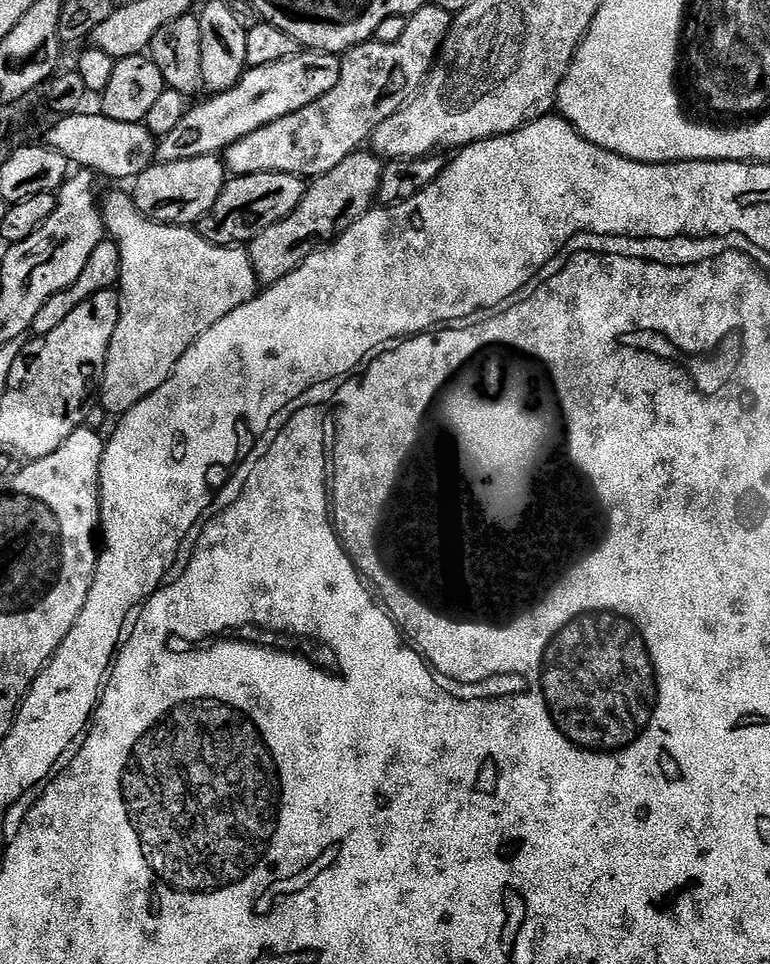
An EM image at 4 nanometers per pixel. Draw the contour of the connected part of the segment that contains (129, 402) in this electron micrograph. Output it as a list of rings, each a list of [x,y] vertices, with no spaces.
[[[127,191],[112,192],[102,200],[104,231],[118,246],[120,255],[120,282],[118,299],[120,317],[114,330],[114,338],[108,347],[108,357],[99,377],[100,404],[113,418],[119,418],[129,412],[142,398],[154,394],[166,378],[178,366],[182,354],[210,330],[226,314],[238,310],[246,301],[257,295],[258,285],[252,259],[240,246],[211,244],[201,238],[199,231],[188,226],[174,224],[156,224],[136,209],[131,195]]]

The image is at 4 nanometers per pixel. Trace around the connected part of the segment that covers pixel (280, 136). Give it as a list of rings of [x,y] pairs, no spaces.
[[[429,6],[407,17],[407,21],[406,30],[402,30],[402,38],[398,38],[398,42],[389,44],[369,42],[354,46],[350,51],[343,53],[339,57],[338,78],[332,89],[322,94],[322,98],[318,98],[313,104],[294,114],[286,114],[286,118],[278,118],[278,122],[262,126],[262,130],[254,130],[254,134],[246,134],[246,138],[231,144],[222,154],[225,169],[232,176],[285,172],[301,178],[315,178],[334,170],[334,166],[346,162],[346,158],[361,151],[371,141],[372,131],[382,122],[386,122],[386,118],[399,112],[413,93],[425,83],[426,77],[437,63],[436,55],[441,55],[444,39],[452,31],[453,17],[446,10]]]

